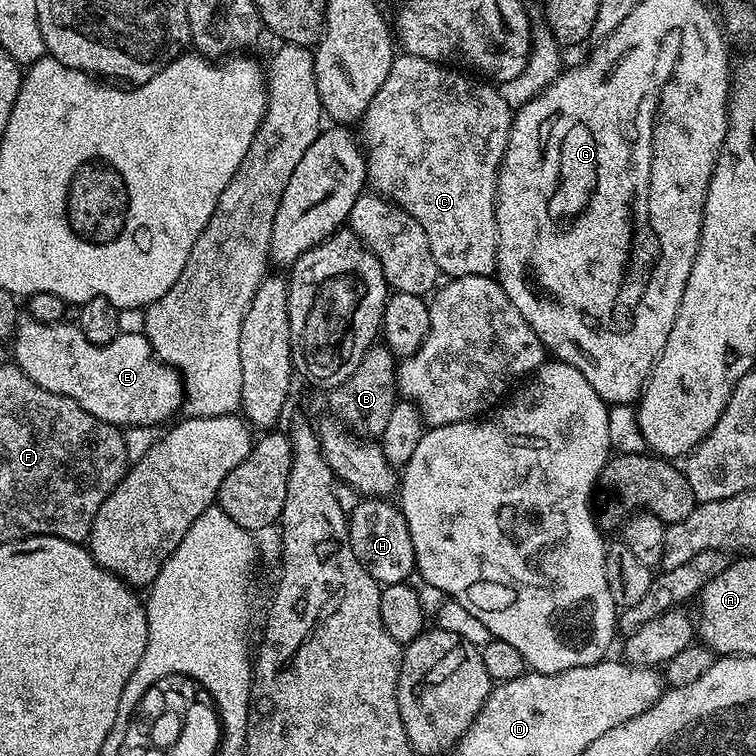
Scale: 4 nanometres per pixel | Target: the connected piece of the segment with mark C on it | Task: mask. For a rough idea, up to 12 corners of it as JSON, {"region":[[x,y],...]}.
{"region":[[397,55],[358,128],[371,191],[448,278],[496,270],[499,87]]}

